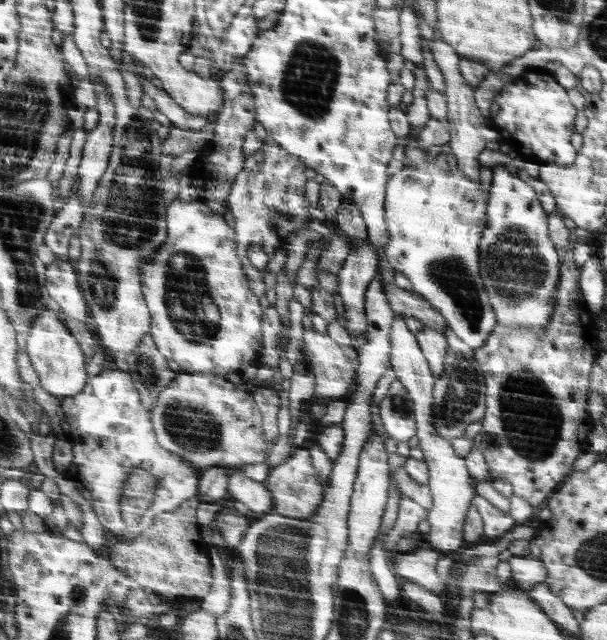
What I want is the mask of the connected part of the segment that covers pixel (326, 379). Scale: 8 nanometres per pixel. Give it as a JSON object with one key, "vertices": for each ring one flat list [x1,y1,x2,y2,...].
{"vertices":[[303,328,303,348,304,361,309,369,314,373,314,401,328,403,331,400,345,399,350,385,352,385,352,376,355,376,355,370,359,360,354,346,340,345,334,342,328,335,322,335,314,328,306,330]]}

